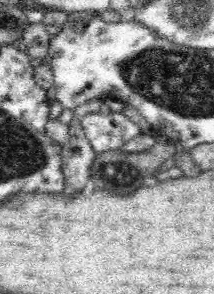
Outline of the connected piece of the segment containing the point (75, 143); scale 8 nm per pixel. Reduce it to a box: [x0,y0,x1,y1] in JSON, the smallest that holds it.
[61,118,96,196]

